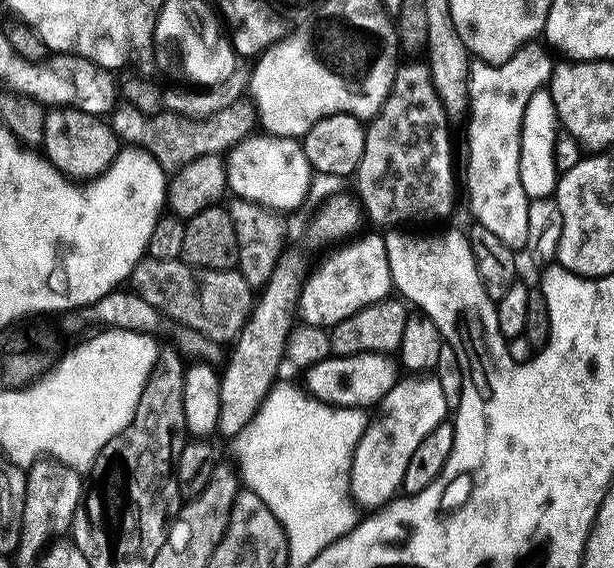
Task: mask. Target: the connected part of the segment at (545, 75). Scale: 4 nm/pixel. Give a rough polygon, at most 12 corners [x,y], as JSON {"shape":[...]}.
{"shape":[[522,44],[467,74],[467,204],[526,249],[519,173],[529,98],[552,53]]}

